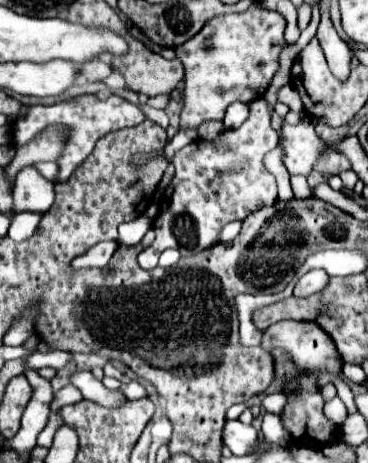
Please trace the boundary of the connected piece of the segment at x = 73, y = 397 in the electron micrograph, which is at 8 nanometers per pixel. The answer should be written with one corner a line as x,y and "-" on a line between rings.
67,385
63,389
59,389
55,395
53,395
53,401
51,401
51,413
59,411
63,405
69,405
69,403
77,403
81,401
83,395
79,393
79,389
75,389
73,385

